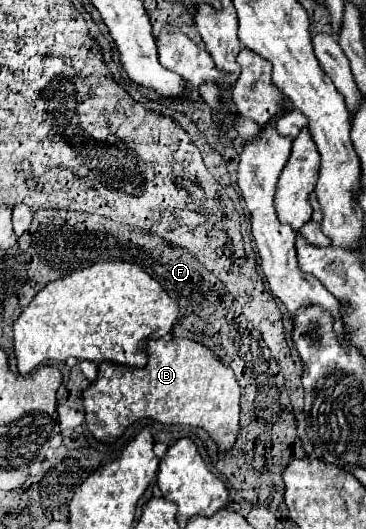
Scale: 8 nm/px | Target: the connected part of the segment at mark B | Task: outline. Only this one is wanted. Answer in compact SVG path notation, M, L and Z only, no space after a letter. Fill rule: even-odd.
M149 339L147 341L147 365L143 369L115 365L115 363L99 363L97 379L83 391L83 405L87 415L87 427L99 441L115 441L123 431L137 419L153 419L159 423L177 423L177 425L193 425L203 427L211 439L219 445L219 449L229 449L235 443L239 431L239 383L231 371L231 367L223 365L205 345L193 339Z

